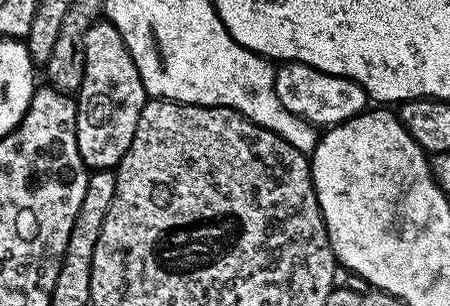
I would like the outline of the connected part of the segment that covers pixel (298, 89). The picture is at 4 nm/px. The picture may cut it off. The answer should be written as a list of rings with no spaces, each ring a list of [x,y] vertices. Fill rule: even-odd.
[[[282,62],[276,67],[275,96],[279,96],[279,104],[283,104],[287,112],[318,128],[338,126],[348,118],[354,118],[367,106],[365,89],[357,82],[319,72],[302,62]]]

